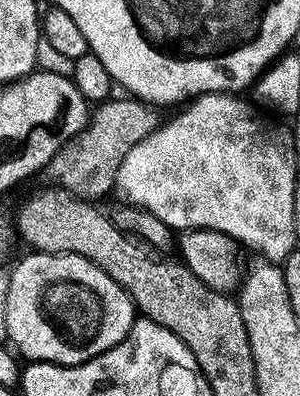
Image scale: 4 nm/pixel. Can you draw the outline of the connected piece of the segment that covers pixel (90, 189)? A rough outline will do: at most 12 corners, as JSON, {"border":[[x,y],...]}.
{"border":[[113,97],[70,142],[72,195],[100,201],[122,157],[162,122],[153,104]]}

